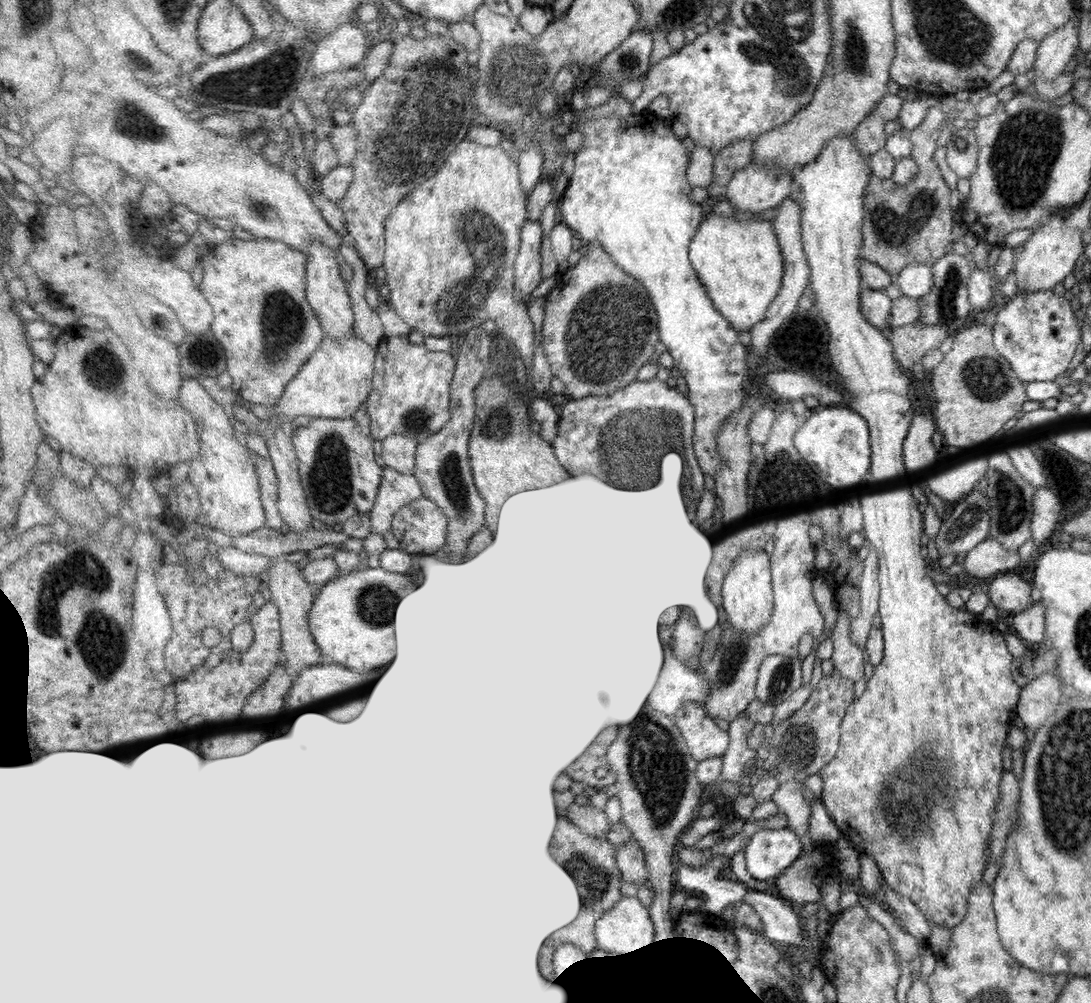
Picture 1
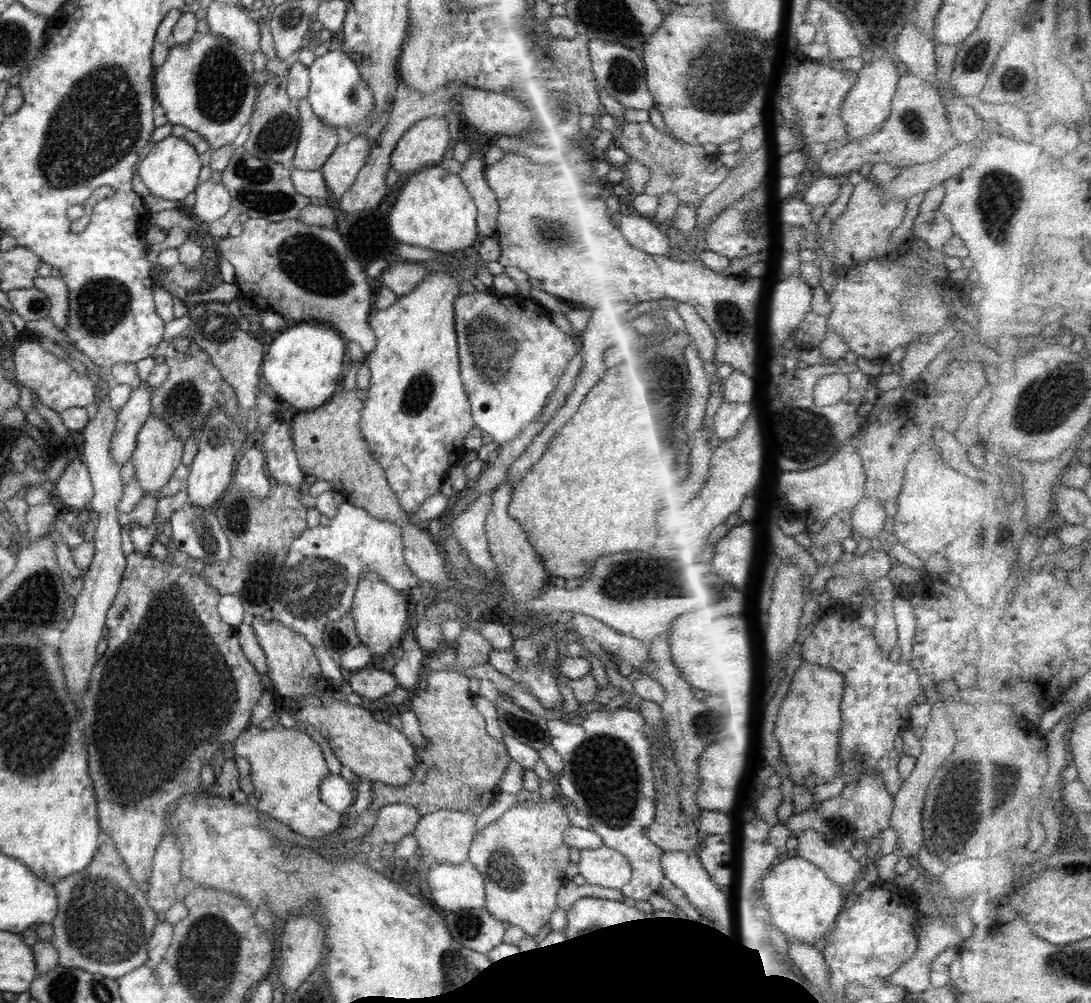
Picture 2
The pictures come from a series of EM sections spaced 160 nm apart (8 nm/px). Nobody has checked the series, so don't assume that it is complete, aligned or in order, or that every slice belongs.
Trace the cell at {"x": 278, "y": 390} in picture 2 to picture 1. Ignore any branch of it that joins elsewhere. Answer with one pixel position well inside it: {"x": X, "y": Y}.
{"x": 837, "y": 443}

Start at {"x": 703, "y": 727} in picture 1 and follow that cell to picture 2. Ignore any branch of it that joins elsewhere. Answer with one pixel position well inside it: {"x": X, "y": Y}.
{"x": 372, "y": 682}

